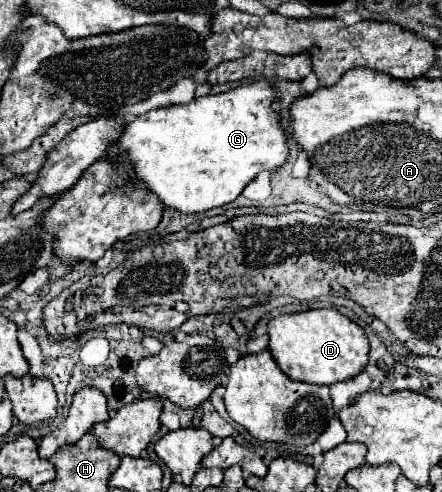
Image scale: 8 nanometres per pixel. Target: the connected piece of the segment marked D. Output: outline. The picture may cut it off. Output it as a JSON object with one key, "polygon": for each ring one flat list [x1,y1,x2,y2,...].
{"polygon":[[311,309,293,315,279,315,269,321,269,351,281,371,293,381,333,385,357,377,369,361,369,341,355,321,335,309]]}

